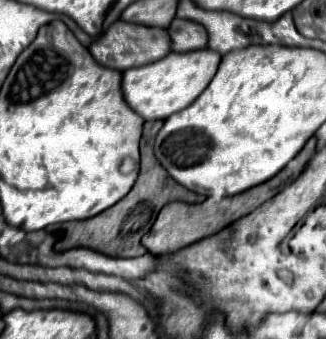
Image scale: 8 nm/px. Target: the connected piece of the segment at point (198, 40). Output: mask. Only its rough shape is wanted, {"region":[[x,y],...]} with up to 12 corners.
{"region":[[175,17],[169,25],[173,51],[207,47],[207,29]]}

